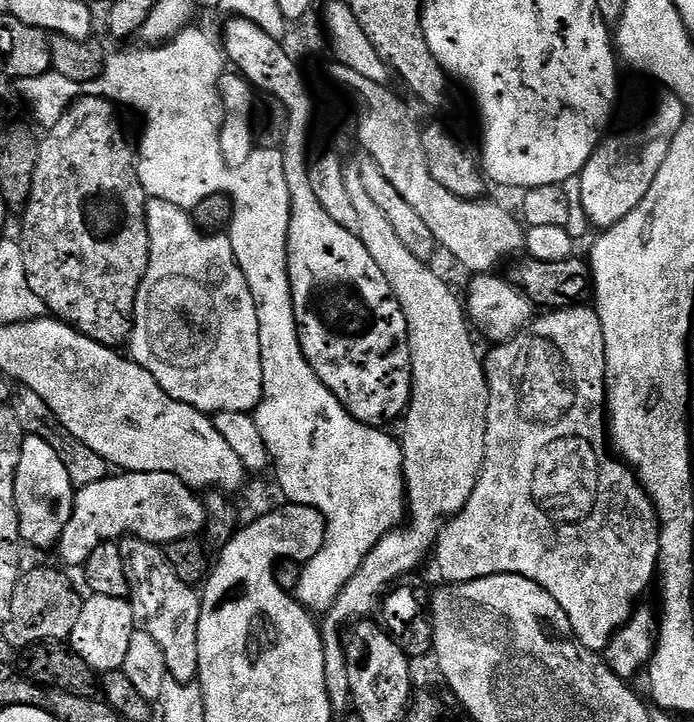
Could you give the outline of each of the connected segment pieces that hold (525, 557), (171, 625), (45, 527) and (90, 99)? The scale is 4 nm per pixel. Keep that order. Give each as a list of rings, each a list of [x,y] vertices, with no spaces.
[[[592,306],[548,310],[532,319],[513,340],[507,340],[506,343],[497,344],[489,349],[488,356],[486,352],[483,357],[484,373],[490,390],[488,445],[484,469],[478,478],[478,486],[474,486],[474,494],[470,494],[470,502],[451,520],[445,520],[444,527],[438,534],[434,549],[436,568],[440,571],[441,581],[449,584],[465,584],[494,574],[518,574],[522,578],[530,578],[530,582],[538,582],[538,586],[542,586],[542,590],[546,590],[546,594],[550,594],[550,598],[554,598],[554,602],[562,606],[572,627],[572,635],[580,641],[580,644],[589,648],[591,652],[603,653],[618,629],[636,611],[641,603],[640,595],[651,584],[653,587],[656,580],[660,549],[660,516],[656,513],[654,502],[649,498],[648,491],[641,486],[635,472],[621,463],[610,451],[610,436],[606,431],[608,383],[606,382],[606,342],[602,334],[602,322],[598,318],[595,307]]]
[[[128,538],[120,544],[120,553],[122,562],[126,566],[130,603],[137,629],[150,634],[150,638],[154,638],[154,642],[162,646],[162,654],[166,657],[166,670],[171,679],[177,680],[179,684],[193,683],[200,674],[198,670],[198,618],[200,617],[201,593],[193,585],[182,582],[178,574],[174,574],[174,566],[170,566],[165,549],[159,544],[147,544],[145,540]]]
[[[25,435],[20,465],[14,478],[14,498],[16,499],[16,513],[20,519],[20,538],[25,545],[33,544],[36,548],[48,548],[59,545],[60,536],[66,530],[66,522],[72,517],[72,507],[76,501],[77,489],[70,482],[70,474],[66,474],[66,466],[62,466],[62,458],[54,454],[53,448],[42,438]]]
[[[91,94],[85,95],[72,104],[65,115],[58,122],[58,126],[46,132],[40,140],[38,150],[38,166],[34,170],[34,190],[30,190],[28,205],[24,207],[22,219],[24,229],[18,235],[20,249],[24,252],[26,262],[26,282],[30,282],[30,290],[42,298],[45,309],[55,319],[63,320],[71,328],[77,328],[83,336],[88,336],[94,342],[105,344],[108,348],[119,349],[120,344],[127,345],[132,334],[132,321],[136,309],[136,295],[138,286],[148,269],[150,262],[150,238],[146,226],[146,206],[150,197],[144,192],[142,182],[137,172],[137,153],[134,151],[134,144],[124,137],[124,128],[120,125],[120,116],[117,105],[110,100]]]

